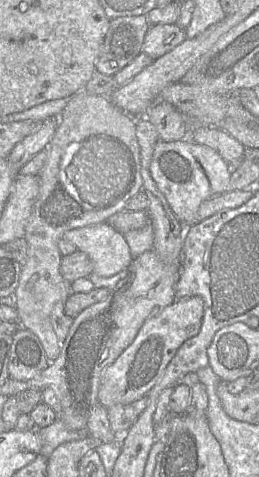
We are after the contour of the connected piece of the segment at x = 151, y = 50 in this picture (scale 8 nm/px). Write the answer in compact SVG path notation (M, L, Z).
M176 23L151 25L144 38L142 53L156 60L186 39L185 30Z

